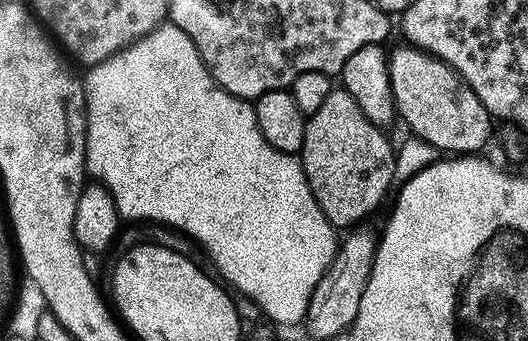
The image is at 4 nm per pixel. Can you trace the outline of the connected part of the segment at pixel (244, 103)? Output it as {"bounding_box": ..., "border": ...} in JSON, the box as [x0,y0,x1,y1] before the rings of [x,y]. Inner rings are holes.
{"bounding_box":[77,16,337,325],"border":[[[156,16],[154,21],[155,33],[149,34],[148,37],[141,38],[140,41],[136,43],[135,54],[128,59],[127,65],[99,65],[100,63],[88,63],[78,70],[77,88],[79,91],[79,108],[83,118],[83,155],[86,161],[86,172],[90,174],[90,176],[92,173],[92,175],[95,176],[92,178],[111,193],[120,218],[127,220],[128,217],[131,221],[151,221],[150,223],[166,225],[172,229],[178,229],[186,233],[192,241],[198,241],[199,244],[202,245],[203,250],[213,259],[213,263],[217,263],[219,277],[222,278],[232,290],[234,290],[233,288],[240,289],[240,291],[244,293],[242,296],[255,304],[256,310],[258,310],[262,316],[264,313],[265,316],[272,317],[273,320],[280,321],[283,325],[291,325],[294,321],[302,322],[307,316],[307,304],[309,303],[309,299],[313,295],[313,291],[317,287],[321,275],[331,266],[331,261],[335,258],[335,250],[337,248],[337,230],[334,225],[329,223],[329,219],[325,219],[321,207],[317,207],[317,199],[313,199],[313,191],[309,191],[309,183],[305,179],[305,171],[303,170],[303,158],[299,153],[286,153],[285,151],[277,151],[273,147],[269,147],[269,143],[265,143],[265,139],[261,139],[261,131],[257,131],[257,123],[255,122],[253,111],[251,110],[252,98],[246,94],[239,93],[235,89],[230,89],[227,85],[220,85],[214,76],[208,73],[207,68],[197,59],[195,50],[191,48],[191,44],[187,39],[181,35],[181,31],[174,29],[172,25],[161,16]]]}

